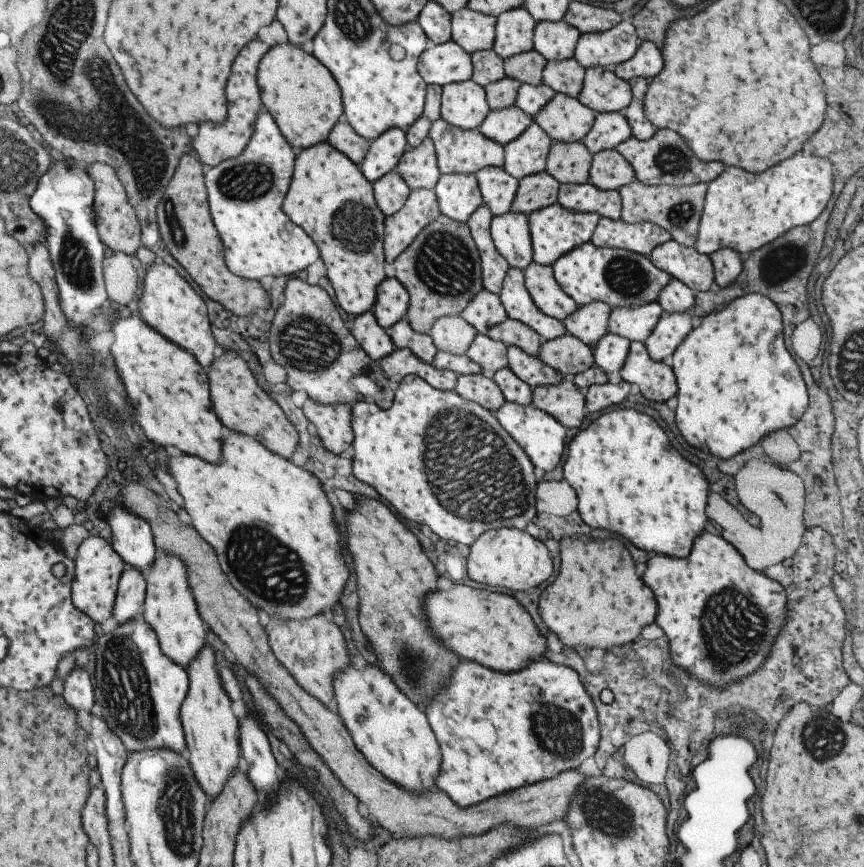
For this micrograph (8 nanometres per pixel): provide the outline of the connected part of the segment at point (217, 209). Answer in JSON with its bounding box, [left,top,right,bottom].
[204,112,320,281]

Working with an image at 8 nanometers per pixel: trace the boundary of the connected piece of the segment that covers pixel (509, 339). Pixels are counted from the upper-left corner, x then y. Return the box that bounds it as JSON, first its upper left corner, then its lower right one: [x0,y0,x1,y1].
[487,317,542,356]

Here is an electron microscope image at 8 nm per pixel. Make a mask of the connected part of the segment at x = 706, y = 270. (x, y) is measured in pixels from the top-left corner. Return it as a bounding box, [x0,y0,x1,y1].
[649,238,715,293]

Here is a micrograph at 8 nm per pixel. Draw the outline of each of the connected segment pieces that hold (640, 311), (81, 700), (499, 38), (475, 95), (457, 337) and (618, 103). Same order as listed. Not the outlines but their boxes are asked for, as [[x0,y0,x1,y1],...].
[[608,301,663,344],[63,666,96,714],[494,6,537,59],[441,79,491,129],[428,314,478,355],[577,66,632,113]]

